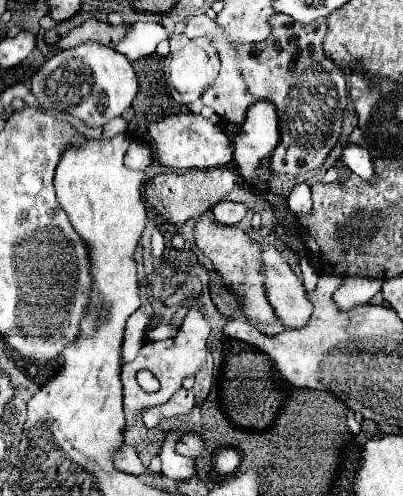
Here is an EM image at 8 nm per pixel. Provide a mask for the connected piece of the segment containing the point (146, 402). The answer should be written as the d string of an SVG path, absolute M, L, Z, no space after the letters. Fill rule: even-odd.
M192 309L188 313L188 317L184 319L178 337L174 339L164 339L164 341L150 341L146 345L142 345L138 357L132 363L126 363L122 367L122 385L124 385L124 399L126 399L126 419L128 419L128 427L134 421L134 415L140 415L146 407L154 407L154 405L162 405L166 403L172 393L176 393L176 389L182 387L182 381L188 375L198 373L198 369L206 363L206 341L210 335L210 325L208 319L202 317L196 309ZM138 371L150 371L158 381L160 381L160 389L156 393L146 393L138 381L136 381L136 373Z

